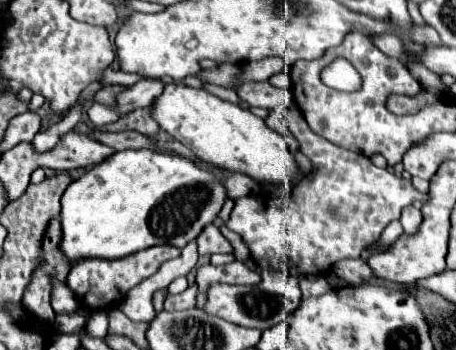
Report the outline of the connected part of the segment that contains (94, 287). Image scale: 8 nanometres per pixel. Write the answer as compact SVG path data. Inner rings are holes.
M154 246L154 248L144 248L140 252L134 252L132 256L126 258L116 258L116 260L104 260L104 258L82 258L80 262L76 262L70 270L68 276L68 286L70 290L76 294L76 298L80 300L82 306L86 306L88 310L102 310L108 306L114 306L116 302L122 302L126 292L130 288L134 288L136 284L140 284L142 280L154 276L158 272L158 268L166 262L180 256L180 250L174 246Z

